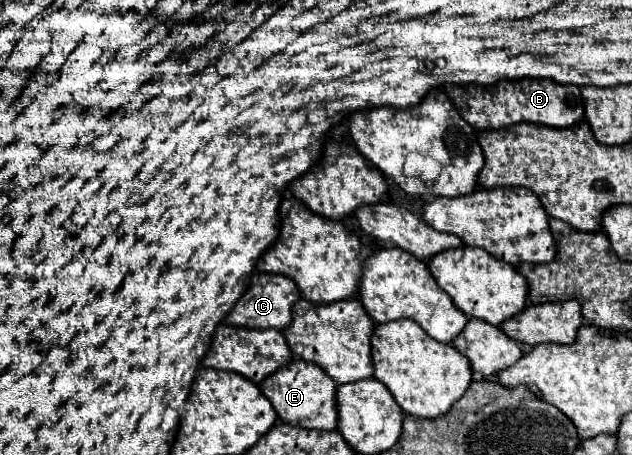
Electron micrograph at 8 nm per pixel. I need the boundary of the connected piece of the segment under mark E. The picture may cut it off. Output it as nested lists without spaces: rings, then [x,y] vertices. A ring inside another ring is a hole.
[[[293,359],[285,367],[265,377],[259,383],[259,389],[271,401],[277,417],[283,423],[299,425],[305,429],[323,429],[323,431],[333,431],[337,425],[337,403],[335,403],[337,385],[325,375],[325,371],[321,371],[321,367],[309,361]]]

